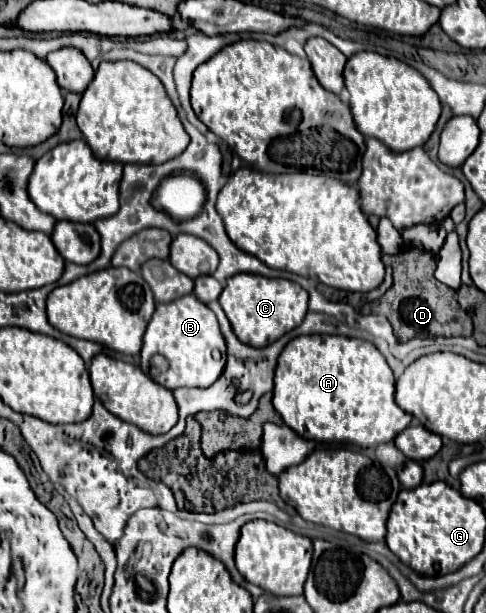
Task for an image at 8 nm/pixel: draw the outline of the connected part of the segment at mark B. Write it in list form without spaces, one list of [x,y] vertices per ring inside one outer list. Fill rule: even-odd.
[[[194,295],[176,299],[172,303],[156,305],[152,321],[144,333],[144,345],[140,351],[142,371],[166,389],[178,387],[210,387],[222,373],[226,363],[226,343],[218,327],[216,315]],[[160,355],[168,361],[168,369],[152,367],[152,359]]]

